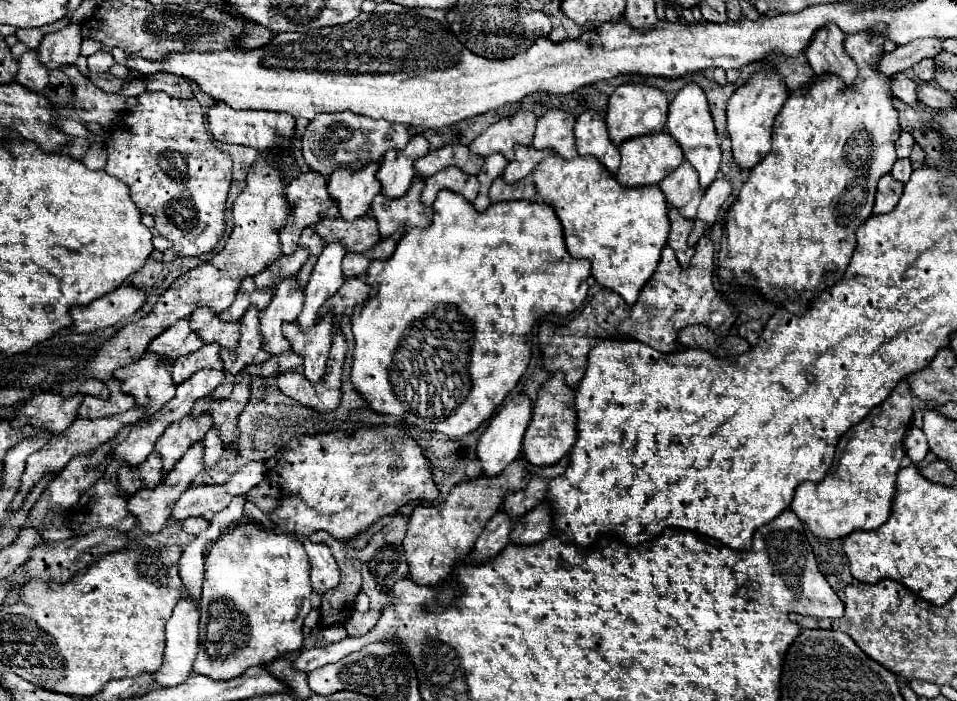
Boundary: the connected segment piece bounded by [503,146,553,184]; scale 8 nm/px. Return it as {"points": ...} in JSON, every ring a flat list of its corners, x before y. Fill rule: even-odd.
{"points":[[515,146,515,158,507,164,503,172,503,180,507,184,515,184,523,180,527,174,533,172,533,168,547,156,551,156,551,150,535,150,533,146]]}

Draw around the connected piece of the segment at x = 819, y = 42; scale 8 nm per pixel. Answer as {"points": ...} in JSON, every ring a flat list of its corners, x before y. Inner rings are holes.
{"points":[[825,26,815,34,815,42,805,50,807,60,817,76,835,74,851,86,859,74,855,60,845,52,845,34,837,26]]}

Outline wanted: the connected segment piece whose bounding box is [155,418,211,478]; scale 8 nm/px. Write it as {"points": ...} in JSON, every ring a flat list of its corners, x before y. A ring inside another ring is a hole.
{"points":[[183,418,173,422,165,434,157,440,155,452,163,462,163,478,169,470,183,458,183,454,197,442,203,442,207,430,211,428,211,418]]}

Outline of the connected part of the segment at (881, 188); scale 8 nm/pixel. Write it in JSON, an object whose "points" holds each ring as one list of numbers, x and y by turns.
{"points":[[889,174,883,176,879,180,879,186,877,186,873,214,887,214,887,212,891,212,897,206,899,198,901,198,901,192,903,192,903,184,901,182,893,182]]}

